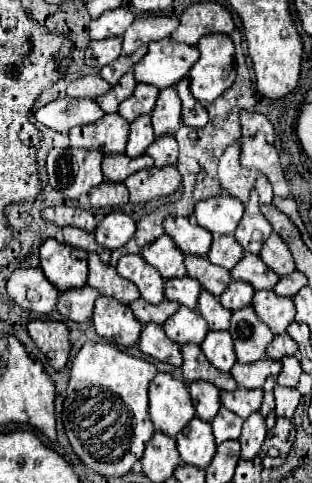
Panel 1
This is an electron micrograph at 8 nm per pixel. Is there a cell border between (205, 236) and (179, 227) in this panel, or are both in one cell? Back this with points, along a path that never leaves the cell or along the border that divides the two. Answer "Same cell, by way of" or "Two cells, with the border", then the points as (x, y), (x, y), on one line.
Same cell, by way of (192, 230)

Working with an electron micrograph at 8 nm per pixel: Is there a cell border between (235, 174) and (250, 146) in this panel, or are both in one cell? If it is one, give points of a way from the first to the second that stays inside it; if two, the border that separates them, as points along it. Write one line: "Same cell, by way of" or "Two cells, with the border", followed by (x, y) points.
Two cells, with the border (239, 140), (240, 164), (247, 169), (256, 169), (264, 173), (272, 185), (274, 196)

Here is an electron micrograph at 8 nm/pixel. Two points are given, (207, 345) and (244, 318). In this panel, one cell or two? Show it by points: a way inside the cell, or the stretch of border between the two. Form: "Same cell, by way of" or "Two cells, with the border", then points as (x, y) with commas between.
Two cells, with the border (228, 330), (228, 332), (231, 334), (231, 337), (233, 338), (236, 362)

